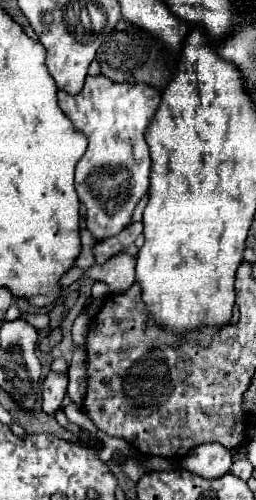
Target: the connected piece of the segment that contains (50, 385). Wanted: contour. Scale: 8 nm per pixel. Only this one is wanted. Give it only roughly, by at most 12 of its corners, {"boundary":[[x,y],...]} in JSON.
{"boundary":[[50,372],[42,384],[42,410],[54,416],[66,396],[68,378]]}

